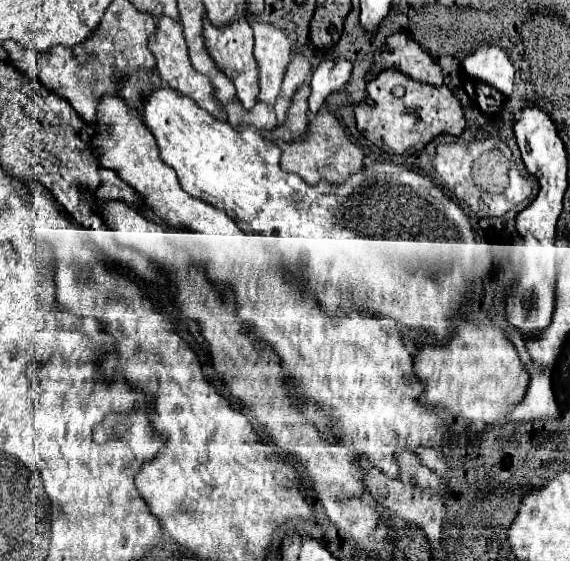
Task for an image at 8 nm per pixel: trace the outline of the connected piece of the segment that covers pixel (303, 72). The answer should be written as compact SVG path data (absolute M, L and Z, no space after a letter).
M292 54L286 76L284 76L284 82L282 82L282 90L280 90L280 94L276 98L276 104L274 104L274 110L276 110L276 116L278 116L278 126L282 126L282 122L286 120L286 112L292 104L292 98L294 98L296 90L302 84L306 84L310 80L310 76L312 76L310 62L302 54Z

